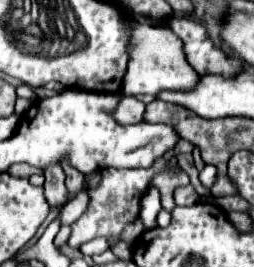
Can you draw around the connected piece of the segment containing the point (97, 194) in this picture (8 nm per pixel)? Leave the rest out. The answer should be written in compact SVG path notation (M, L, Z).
M158 160L152 168L148 170L116 170L116 168L106 168L102 172L102 182L96 188L90 188L90 206L88 210L72 224L72 234L68 240L68 246L72 248L80 248L80 244L84 244L86 240L92 240L96 236L106 236L110 240L110 244L118 242L120 232L124 230L126 224L134 222L138 218L140 212L140 198L144 196L144 192L150 186L150 178L158 172L166 168L166 160Z

